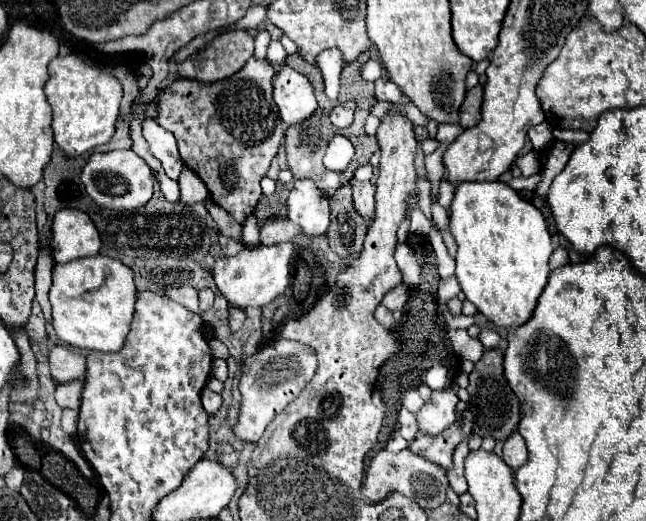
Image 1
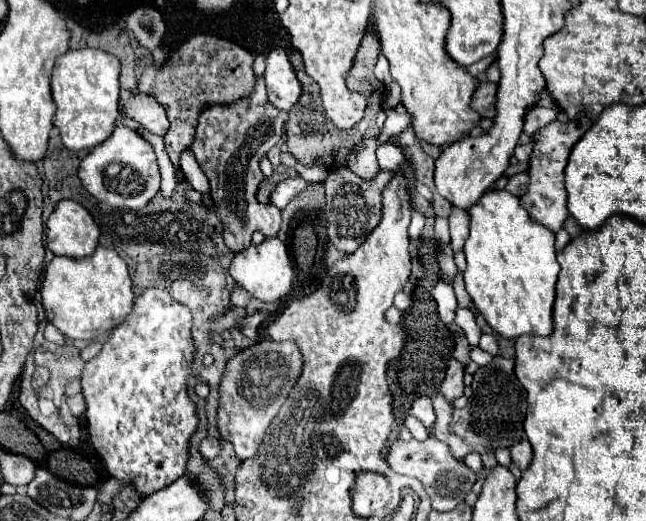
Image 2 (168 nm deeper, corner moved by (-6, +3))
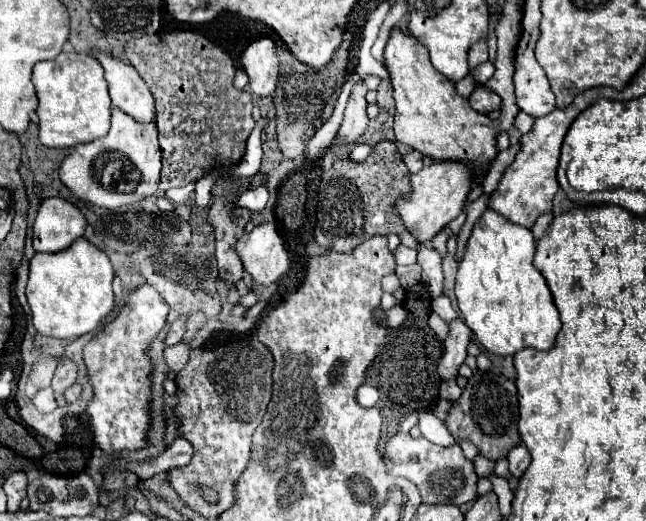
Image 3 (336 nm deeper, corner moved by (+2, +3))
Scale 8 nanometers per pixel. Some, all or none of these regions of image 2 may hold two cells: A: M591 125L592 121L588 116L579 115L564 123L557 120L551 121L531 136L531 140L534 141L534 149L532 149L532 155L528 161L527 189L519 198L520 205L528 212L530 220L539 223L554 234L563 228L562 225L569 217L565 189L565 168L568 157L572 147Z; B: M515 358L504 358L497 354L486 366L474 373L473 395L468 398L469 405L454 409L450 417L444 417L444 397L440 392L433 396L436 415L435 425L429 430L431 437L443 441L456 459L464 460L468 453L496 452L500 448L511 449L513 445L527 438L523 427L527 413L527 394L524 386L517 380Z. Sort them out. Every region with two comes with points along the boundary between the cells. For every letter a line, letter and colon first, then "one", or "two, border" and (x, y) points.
A: one
B: one

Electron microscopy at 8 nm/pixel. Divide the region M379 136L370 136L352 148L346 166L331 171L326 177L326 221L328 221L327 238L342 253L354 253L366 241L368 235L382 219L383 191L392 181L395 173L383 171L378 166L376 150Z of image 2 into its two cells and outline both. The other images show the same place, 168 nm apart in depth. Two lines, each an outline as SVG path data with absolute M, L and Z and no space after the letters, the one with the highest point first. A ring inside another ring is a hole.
M370 136L352 148L346 166L356 173L357 177L372 180L381 171L378 166L376 150L379 147L379 136Z
M342 166L331 171L326 177L326 221L328 221L327 238L342 253L354 253L366 241L368 235L382 219L383 191L392 181L395 173L383 171L377 173L372 180L357 177L356 173Z

